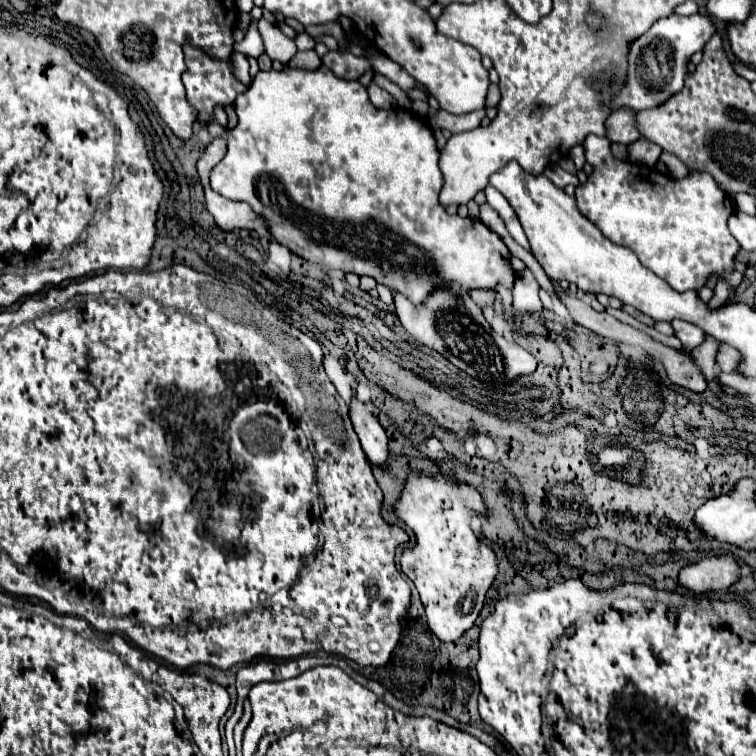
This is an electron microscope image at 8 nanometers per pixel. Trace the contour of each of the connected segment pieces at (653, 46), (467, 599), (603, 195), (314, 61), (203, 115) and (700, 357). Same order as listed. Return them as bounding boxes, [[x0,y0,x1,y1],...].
[[611,14,715,110],[393,470,497,642],[575,136,741,290],[289,50,321,70],[183,48,247,122],[691,338,719,382]]

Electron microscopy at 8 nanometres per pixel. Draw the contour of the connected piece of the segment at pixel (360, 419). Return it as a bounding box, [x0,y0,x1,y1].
[349,396,387,464]

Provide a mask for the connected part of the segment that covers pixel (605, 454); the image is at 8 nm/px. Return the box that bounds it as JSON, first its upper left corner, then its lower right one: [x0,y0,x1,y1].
[599,446,629,466]

